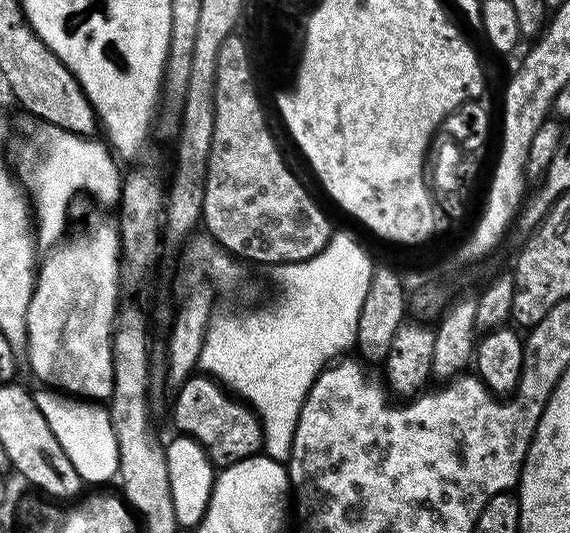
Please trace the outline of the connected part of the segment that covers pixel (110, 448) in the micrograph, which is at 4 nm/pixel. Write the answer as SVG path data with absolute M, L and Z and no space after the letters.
M48 387L35 390L34 396L38 411L42 411L50 431L54 431L58 443L62 443L62 451L66 451L66 459L74 463L74 471L78 471L81 482L88 484L89 481L92 485L100 485L119 474L119 440L116 438L109 410L103 404L73 399Z

